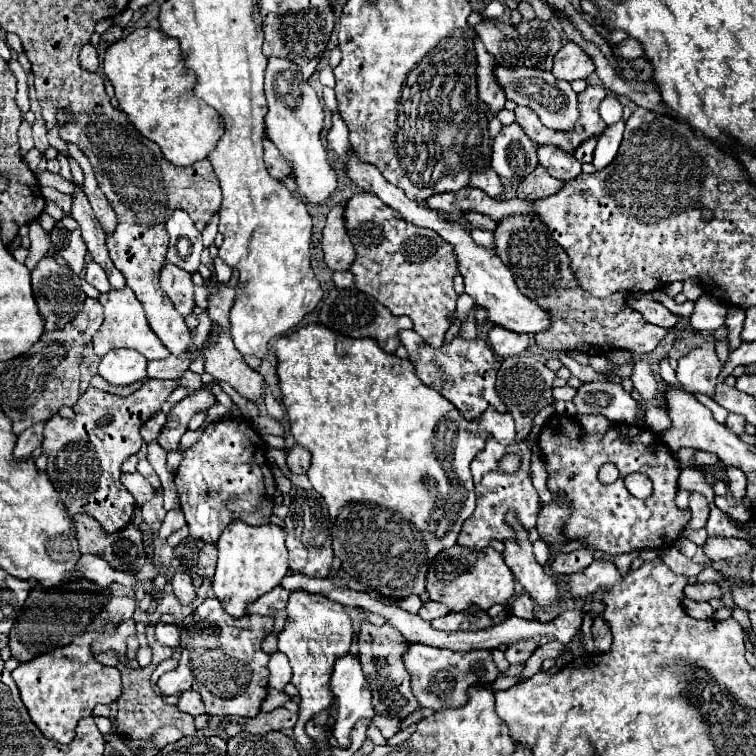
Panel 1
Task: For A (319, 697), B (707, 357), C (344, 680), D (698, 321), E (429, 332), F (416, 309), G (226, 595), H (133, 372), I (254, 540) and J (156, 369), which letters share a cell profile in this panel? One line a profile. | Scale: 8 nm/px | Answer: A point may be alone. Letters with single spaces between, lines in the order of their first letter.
A
B
C
D
E F
G I
H
J

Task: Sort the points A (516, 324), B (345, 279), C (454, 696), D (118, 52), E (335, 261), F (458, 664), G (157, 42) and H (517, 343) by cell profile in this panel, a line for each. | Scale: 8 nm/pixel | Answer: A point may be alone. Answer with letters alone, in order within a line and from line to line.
A
B
C F
D G
E
H

